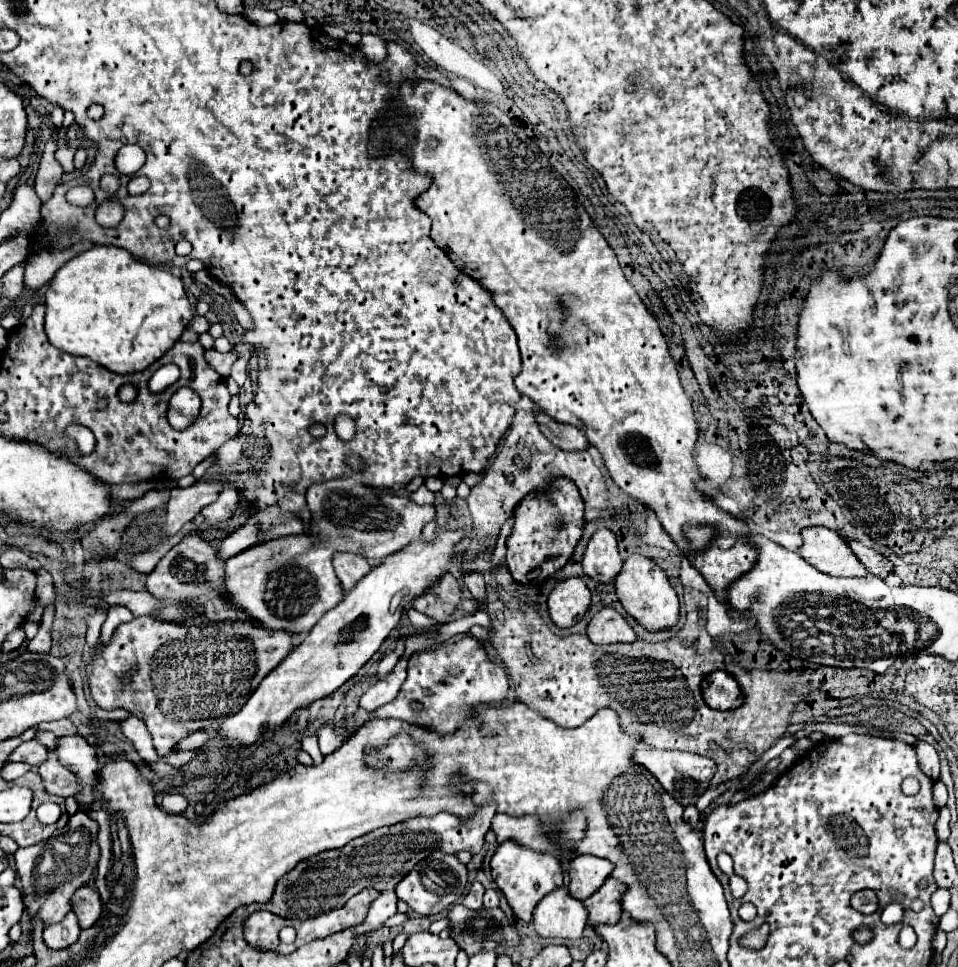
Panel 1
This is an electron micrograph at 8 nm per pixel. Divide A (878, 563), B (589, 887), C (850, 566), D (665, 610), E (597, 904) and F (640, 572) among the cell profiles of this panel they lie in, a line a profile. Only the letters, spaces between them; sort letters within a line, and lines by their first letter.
A
B
C
D F
E

